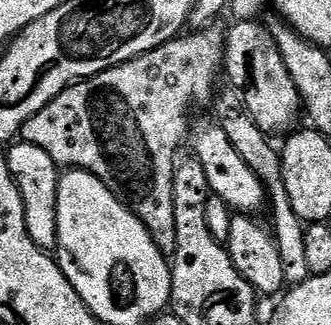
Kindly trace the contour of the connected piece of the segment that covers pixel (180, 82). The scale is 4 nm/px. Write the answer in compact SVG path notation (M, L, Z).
M220 26L210 28L202 28L191 31L189 34L181 34L175 40L166 42L162 46L158 46L154 50L150 50L146 54L136 56L132 60L120 64L116 68L111 68L105 72L100 72L97 76L91 76L88 80L81 80L69 84L66 90L62 90L62 94L58 94L58 98L54 98L42 110L38 110L38 114L34 114L34 118L30 118L24 124L22 133L23 143L39 146L41 150L46 150L46 154L50 154L50 158L54 158L56 167L61 170L79 170L81 172L89 172L94 174L94 178L98 178L101 182L114 193L119 196L138 219L148 228L148 233L154 238L154 242L158 246L158 250L162 255L169 258L174 254L176 249L176 231L174 230L174 166L176 165L177 156L181 155L184 139L189 139L190 128L188 132L188 111L192 108L192 103L197 100L198 103L204 104L213 99L214 93L217 91L218 83L216 79L222 76L222 69L225 67L225 29Z

